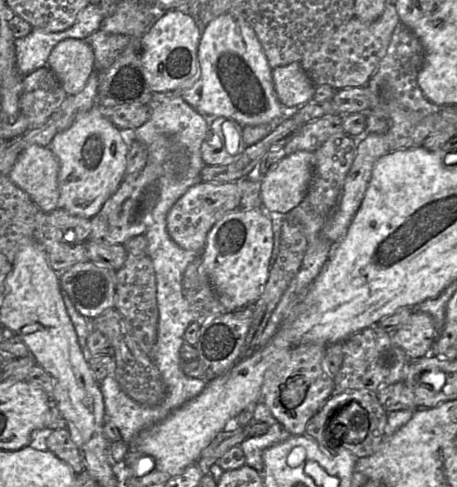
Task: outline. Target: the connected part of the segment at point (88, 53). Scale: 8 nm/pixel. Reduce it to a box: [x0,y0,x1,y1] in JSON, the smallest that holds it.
[47,38,94,95]

